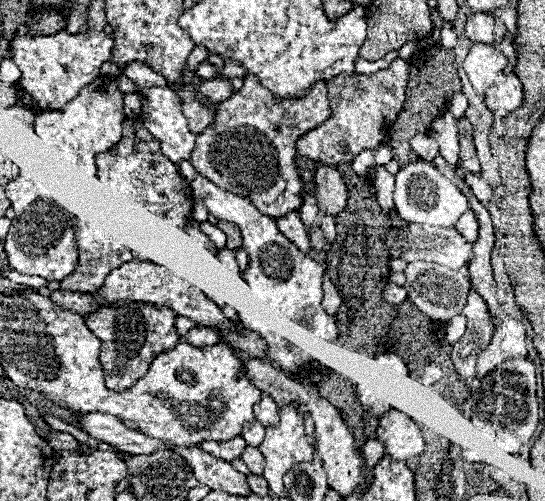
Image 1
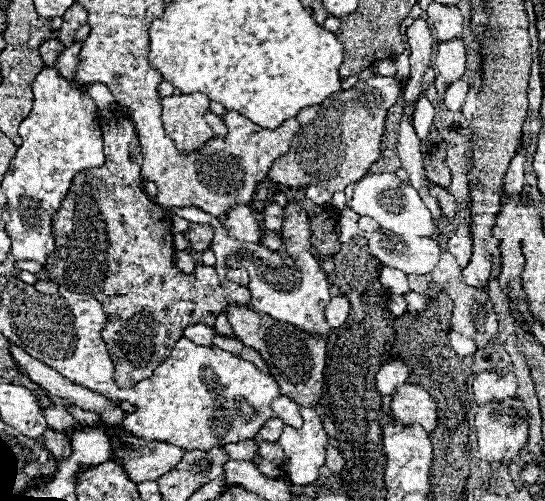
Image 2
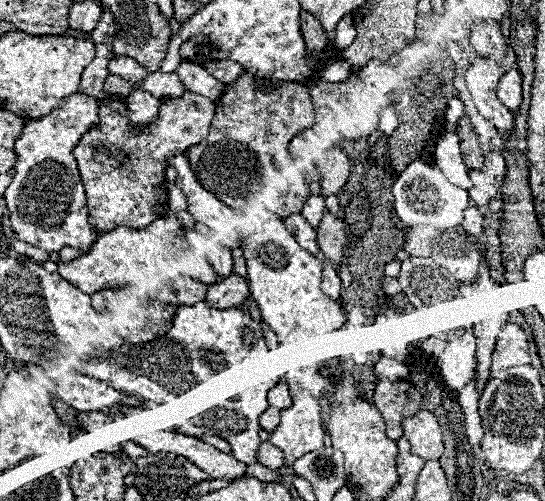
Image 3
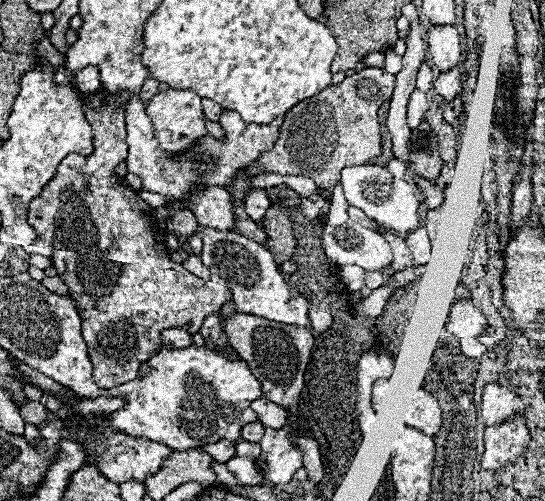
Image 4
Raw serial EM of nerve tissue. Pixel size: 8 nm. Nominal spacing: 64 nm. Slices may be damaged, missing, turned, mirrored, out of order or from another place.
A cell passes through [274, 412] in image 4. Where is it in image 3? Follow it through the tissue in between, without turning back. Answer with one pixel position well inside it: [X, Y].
[279, 396]

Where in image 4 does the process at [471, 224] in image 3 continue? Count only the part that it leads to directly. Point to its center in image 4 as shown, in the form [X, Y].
[419, 242]

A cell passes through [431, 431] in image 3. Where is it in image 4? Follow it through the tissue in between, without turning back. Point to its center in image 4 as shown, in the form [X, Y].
[417, 408]

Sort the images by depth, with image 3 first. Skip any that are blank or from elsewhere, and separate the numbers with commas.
3, 1, 2, 4

